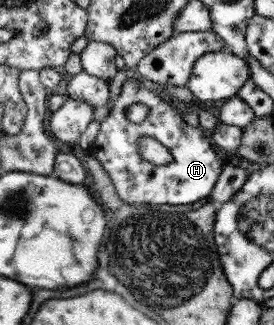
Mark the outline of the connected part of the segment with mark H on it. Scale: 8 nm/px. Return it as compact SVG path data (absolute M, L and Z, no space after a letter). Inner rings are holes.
M134 74L121 87L121 92L110 108L109 114L100 122L97 138L90 146L94 157L100 161L121 200L129 204L193 204L201 198L209 197L225 162L211 147L211 141L202 127L193 127L183 118L173 102L165 100L161 94L150 92ZM147 106L149 113L145 120L137 123L127 118L134 107ZM142 136L150 136L161 142L173 157L173 161L163 166L155 166L141 158L136 142Z

